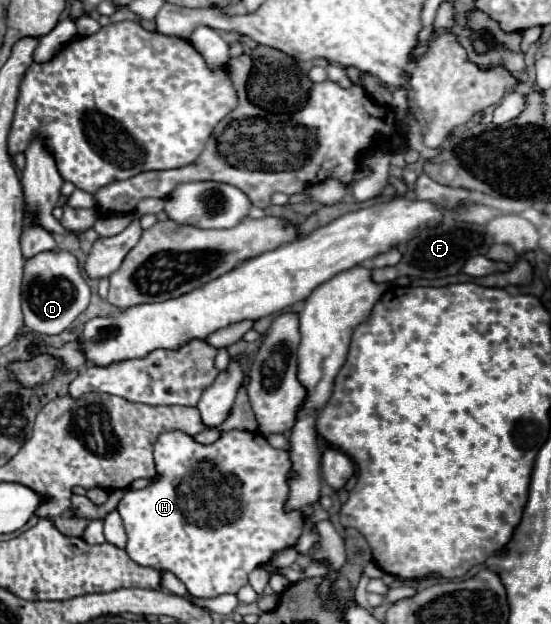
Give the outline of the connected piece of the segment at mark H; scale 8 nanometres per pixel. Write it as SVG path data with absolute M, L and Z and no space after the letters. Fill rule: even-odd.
M166 431L158 437L156 445L154 445L154 461L156 461L156 471L162 475L160 481L156 481L154 485L146 487L146 489L128 489L126 495L122 497L122 501L118 503L118 513L124 521L124 529L126 529L126 553L132 561L136 561L142 567L156 567L156 569L166 569L172 571L190 591L190 595L194 597L218 597L218 595L226 595L226 593L238 593L244 585L248 585L248 575L256 569L266 565L276 553L280 553L282 549L294 547L296 541L302 535L304 529L304 513L298 509L286 511L286 501L290 495L290 479L296 475L292 469L292 461L290 455L282 449L274 449L272 445L268 445L266 437L258 431L250 433L250 431L228 431L224 433L216 443L212 445L200 445L196 443L192 437L184 435L182 431Z

